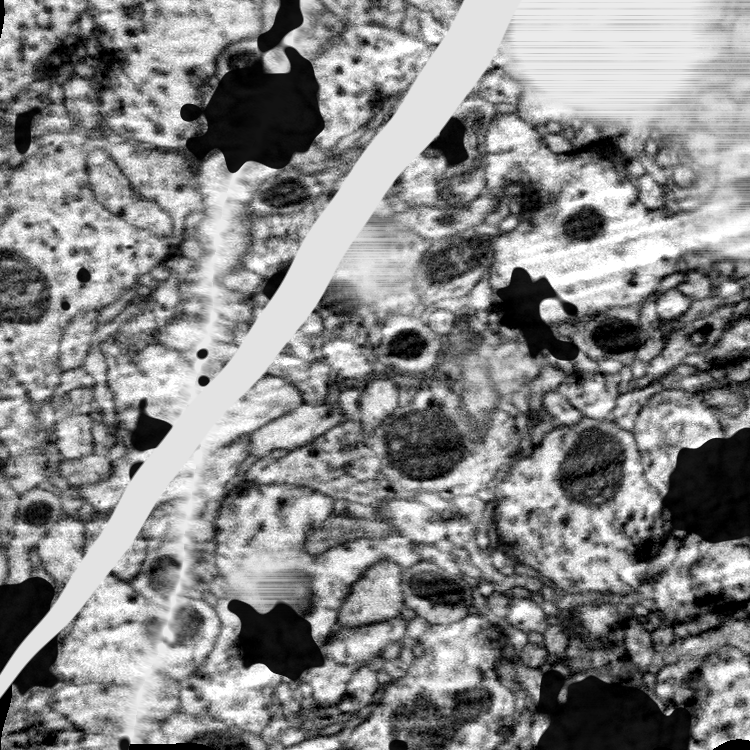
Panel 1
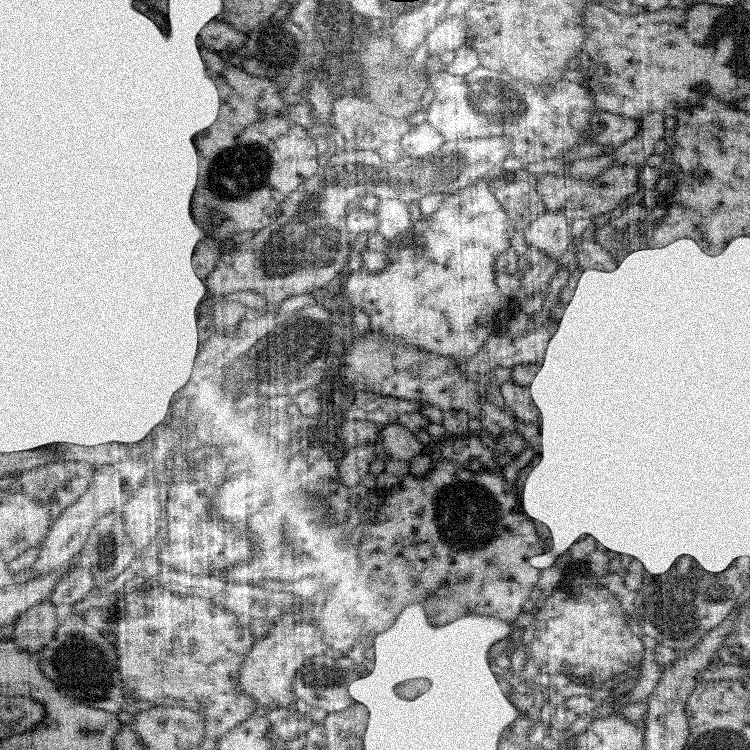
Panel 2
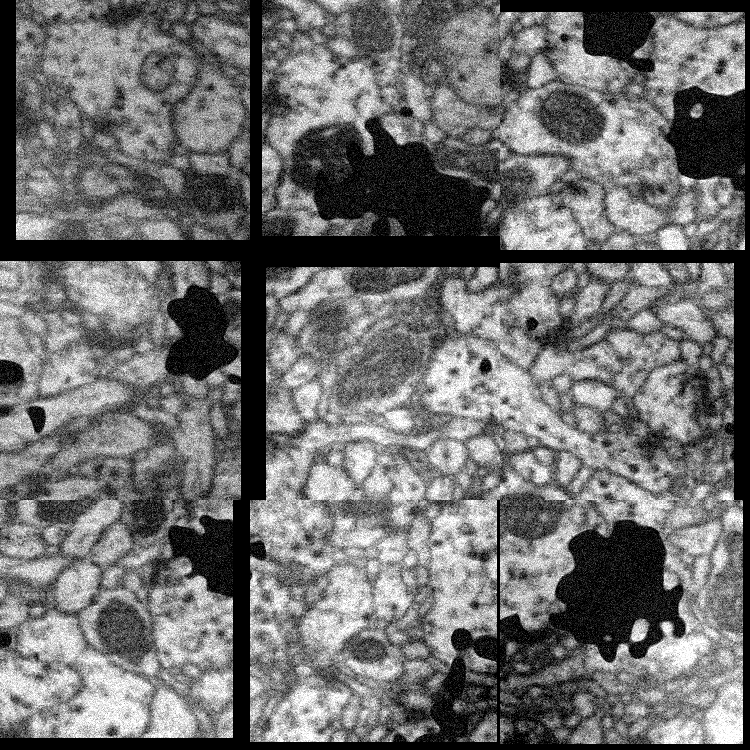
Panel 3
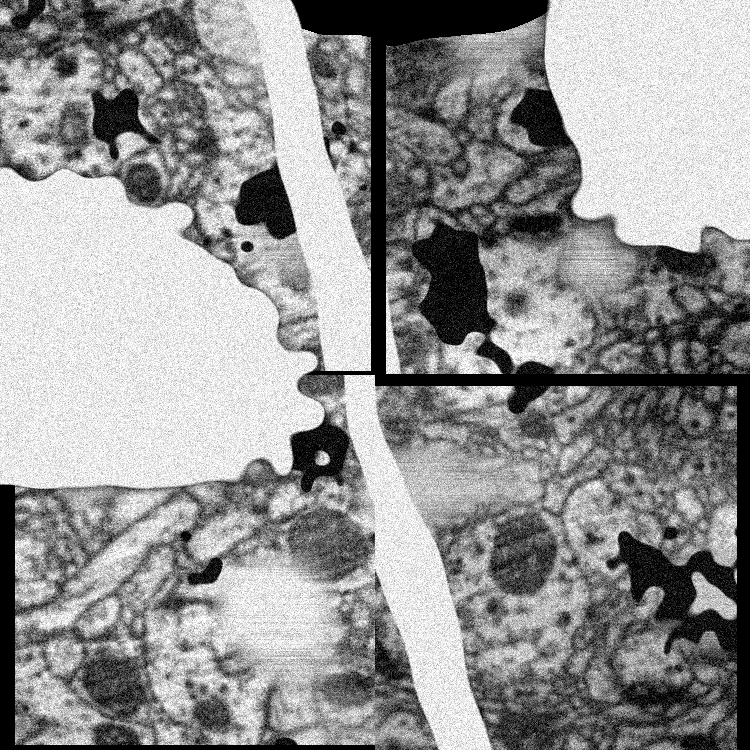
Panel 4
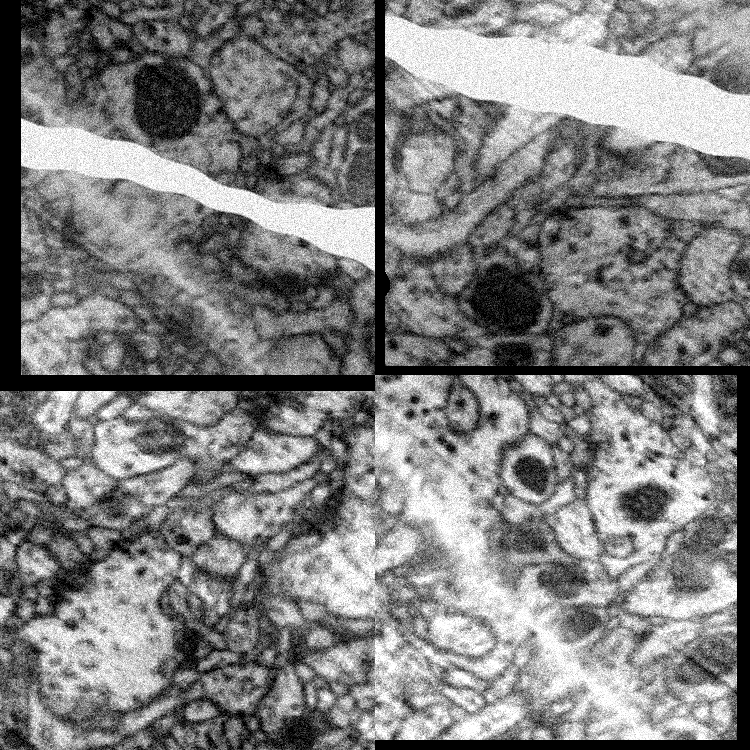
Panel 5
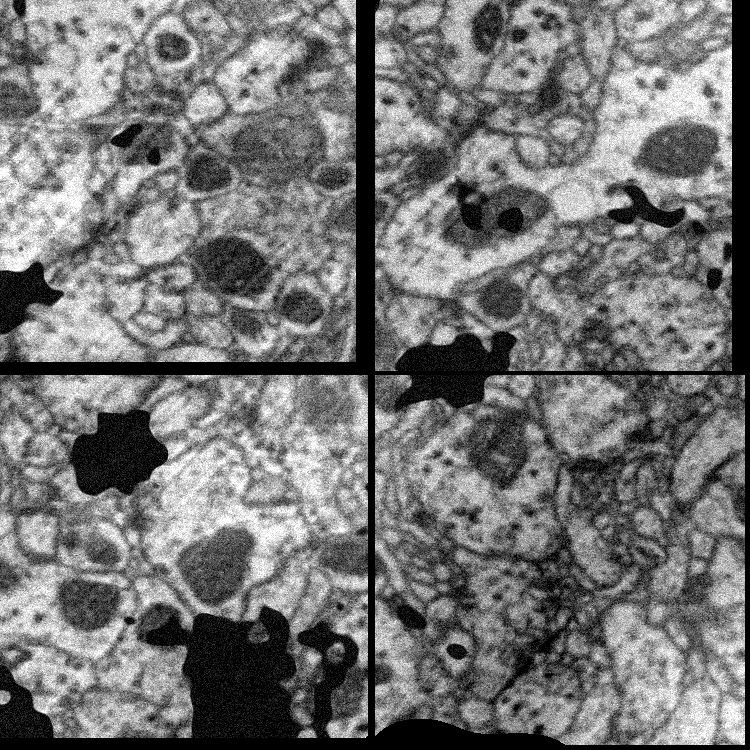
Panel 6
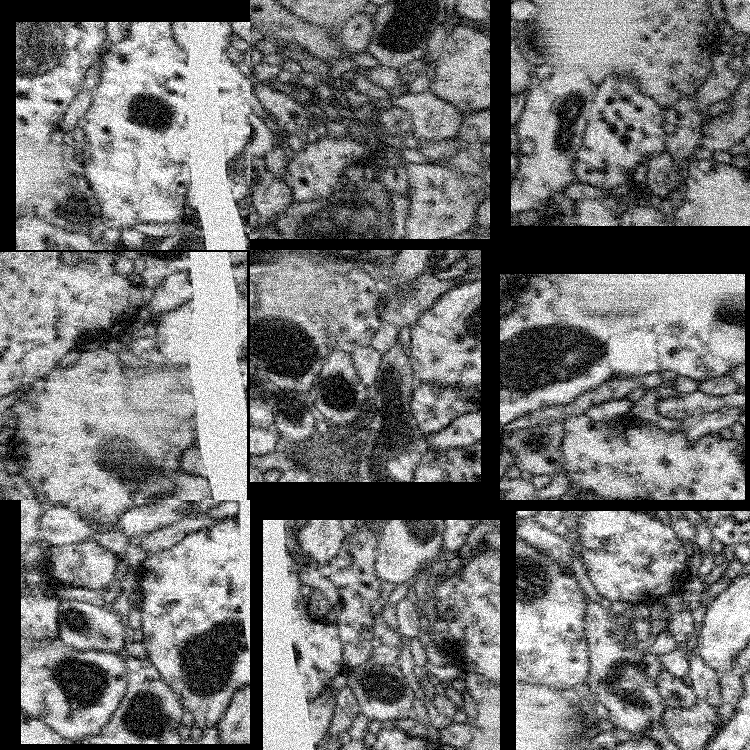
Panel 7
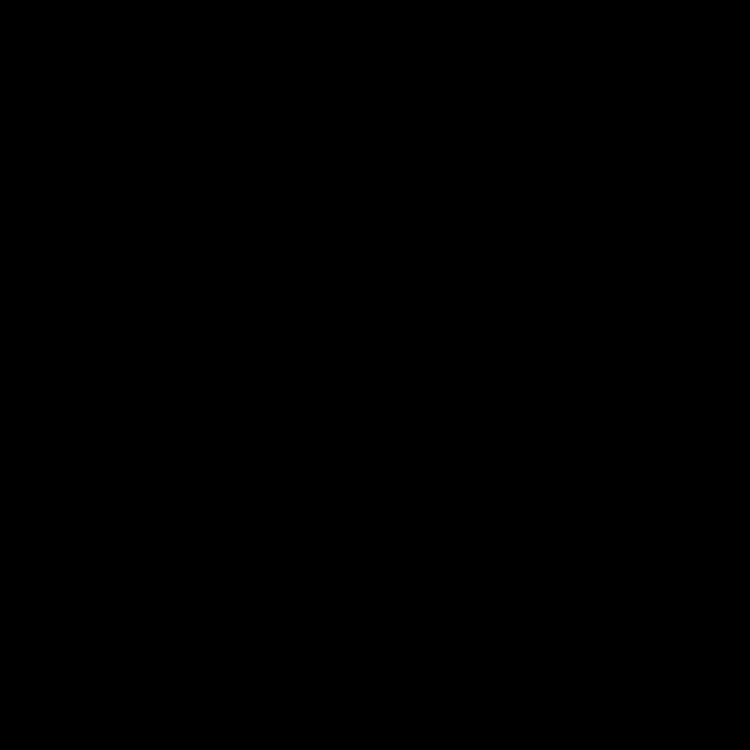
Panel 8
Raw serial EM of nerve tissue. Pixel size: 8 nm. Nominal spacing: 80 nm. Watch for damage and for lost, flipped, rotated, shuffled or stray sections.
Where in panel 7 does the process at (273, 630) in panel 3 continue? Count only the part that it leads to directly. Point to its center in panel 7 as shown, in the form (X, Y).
(207, 624)

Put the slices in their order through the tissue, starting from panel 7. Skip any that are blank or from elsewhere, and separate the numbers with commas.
7, 6, 1, 4, 5, 2, 3

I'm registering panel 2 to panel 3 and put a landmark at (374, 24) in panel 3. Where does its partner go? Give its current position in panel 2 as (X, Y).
(282, 40)

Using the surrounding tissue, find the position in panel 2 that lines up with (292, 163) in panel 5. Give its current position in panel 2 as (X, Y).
(593, 583)

